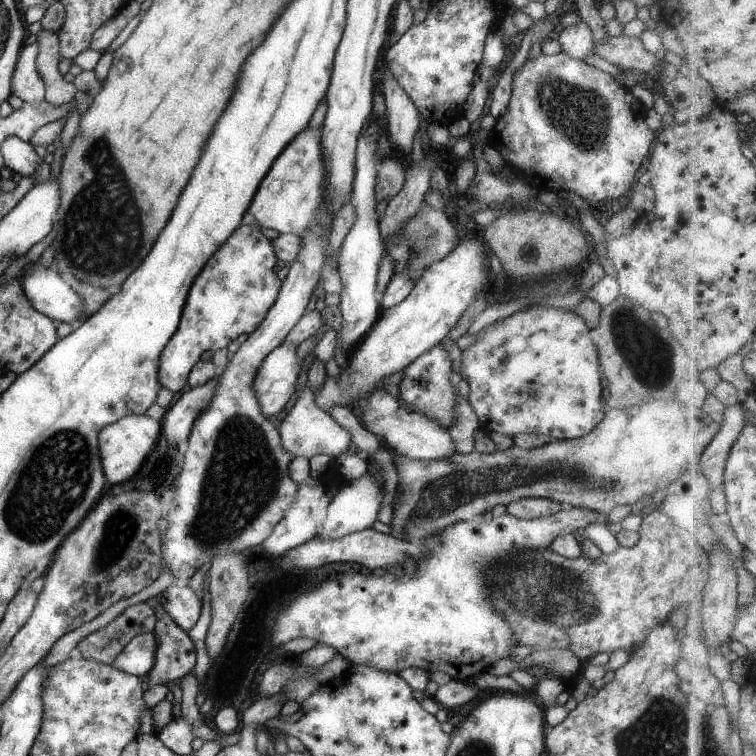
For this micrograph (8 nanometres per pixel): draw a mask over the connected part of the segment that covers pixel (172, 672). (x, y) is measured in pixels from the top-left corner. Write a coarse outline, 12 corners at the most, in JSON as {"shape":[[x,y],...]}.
{"shape":[[154,598],[155,660],[148,686],[186,675],[195,648]]}

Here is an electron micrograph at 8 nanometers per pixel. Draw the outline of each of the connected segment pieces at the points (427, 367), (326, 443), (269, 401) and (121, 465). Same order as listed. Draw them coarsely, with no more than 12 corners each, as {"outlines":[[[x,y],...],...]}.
{"outlines":[[[435,343],[402,368],[401,401],[444,429],[453,418],[449,355]],[[310,384],[281,420],[292,457],[333,460],[349,434],[314,405]],[[276,346],[259,363],[252,389],[267,418],[295,390],[296,346]],[[122,416],[96,441],[110,487],[139,470],[161,422]]]}

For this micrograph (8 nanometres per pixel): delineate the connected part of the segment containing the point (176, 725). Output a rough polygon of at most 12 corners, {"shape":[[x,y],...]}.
{"shape":[[183,715],[172,719],[156,734],[171,752],[191,755],[196,738]]}

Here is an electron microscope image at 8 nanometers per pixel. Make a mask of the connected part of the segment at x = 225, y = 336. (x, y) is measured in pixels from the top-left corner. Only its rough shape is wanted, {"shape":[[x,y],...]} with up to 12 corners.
{"shape":[[250,218],[193,279],[159,353],[175,397],[204,350],[251,334],[282,282]]}

